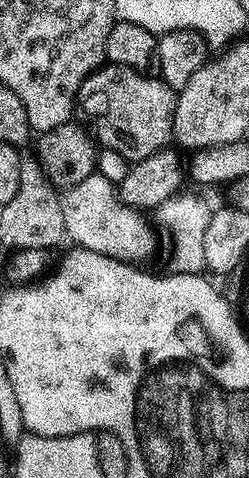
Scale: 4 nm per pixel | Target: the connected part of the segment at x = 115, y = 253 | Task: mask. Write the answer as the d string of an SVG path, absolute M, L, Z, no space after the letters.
M98 174L82 178L78 186L60 196L67 239L73 245L106 254L111 260L138 262L150 250L152 232L144 225L139 211L121 205L117 189Z

